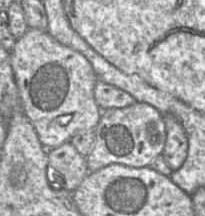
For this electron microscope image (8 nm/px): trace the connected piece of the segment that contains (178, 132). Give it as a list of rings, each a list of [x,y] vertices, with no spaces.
[[[171,114],[163,117],[166,126],[166,141],[161,155],[170,169],[176,171],[187,157],[188,139],[178,118]]]

